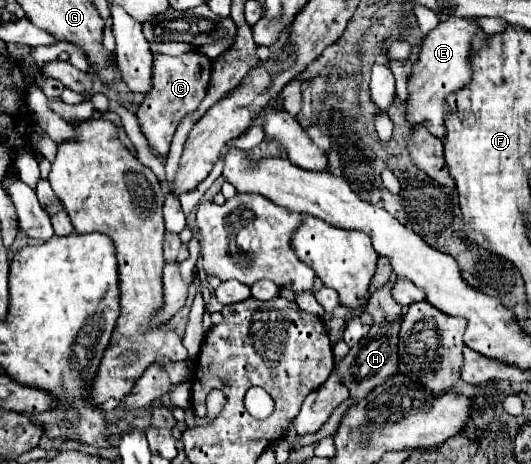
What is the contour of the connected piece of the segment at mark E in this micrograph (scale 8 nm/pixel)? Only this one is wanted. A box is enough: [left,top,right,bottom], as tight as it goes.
[406,17,486,137]

